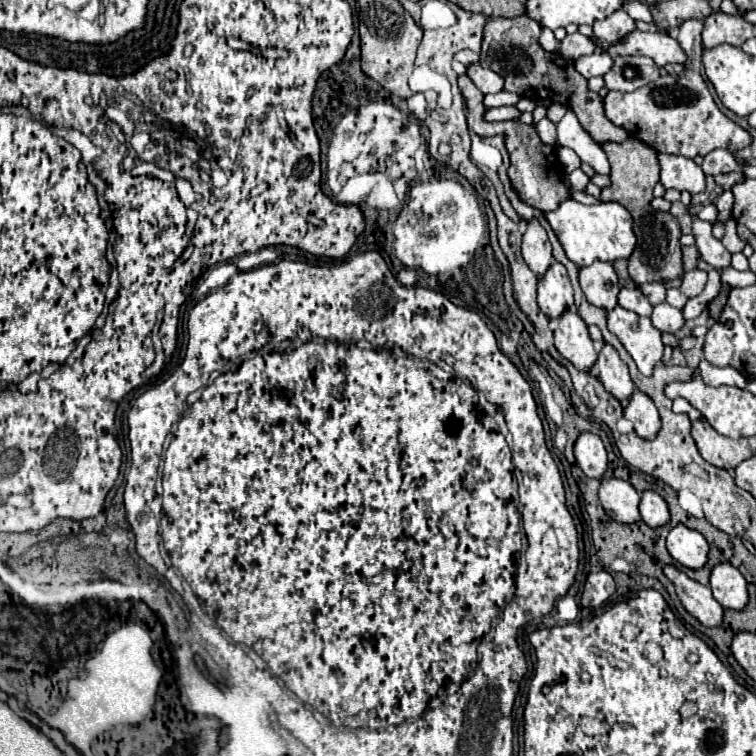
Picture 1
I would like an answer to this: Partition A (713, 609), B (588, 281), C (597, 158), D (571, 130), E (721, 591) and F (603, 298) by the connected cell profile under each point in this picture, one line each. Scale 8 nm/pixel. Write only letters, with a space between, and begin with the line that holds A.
A
B F
C D
E

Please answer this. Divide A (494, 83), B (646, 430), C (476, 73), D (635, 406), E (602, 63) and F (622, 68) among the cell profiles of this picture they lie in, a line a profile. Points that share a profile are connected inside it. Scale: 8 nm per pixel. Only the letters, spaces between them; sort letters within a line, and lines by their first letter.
A C
B D
E
F

